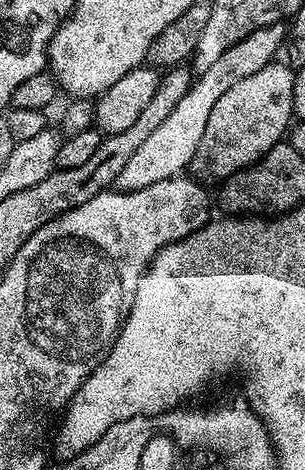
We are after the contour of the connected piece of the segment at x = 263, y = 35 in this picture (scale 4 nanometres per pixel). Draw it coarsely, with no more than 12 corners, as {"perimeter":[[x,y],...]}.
{"perimeter":[[286,23],[253,30],[173,106],[121,169],[124,192],[180,176],[217,101],[284,49]]}

